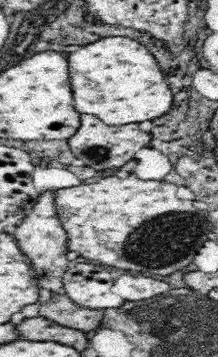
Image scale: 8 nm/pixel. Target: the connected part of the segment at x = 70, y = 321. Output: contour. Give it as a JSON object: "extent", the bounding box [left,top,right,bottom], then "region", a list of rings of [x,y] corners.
{"extent":[40,294,103,332],"region":[[[54,294],[46,304],[40,306],[40,314],[48,320],[64,324],[68,328],[76,328],[82,332],[90,332],[100,327],[103,310],[92,310],[75,304],[67,295]]]}

